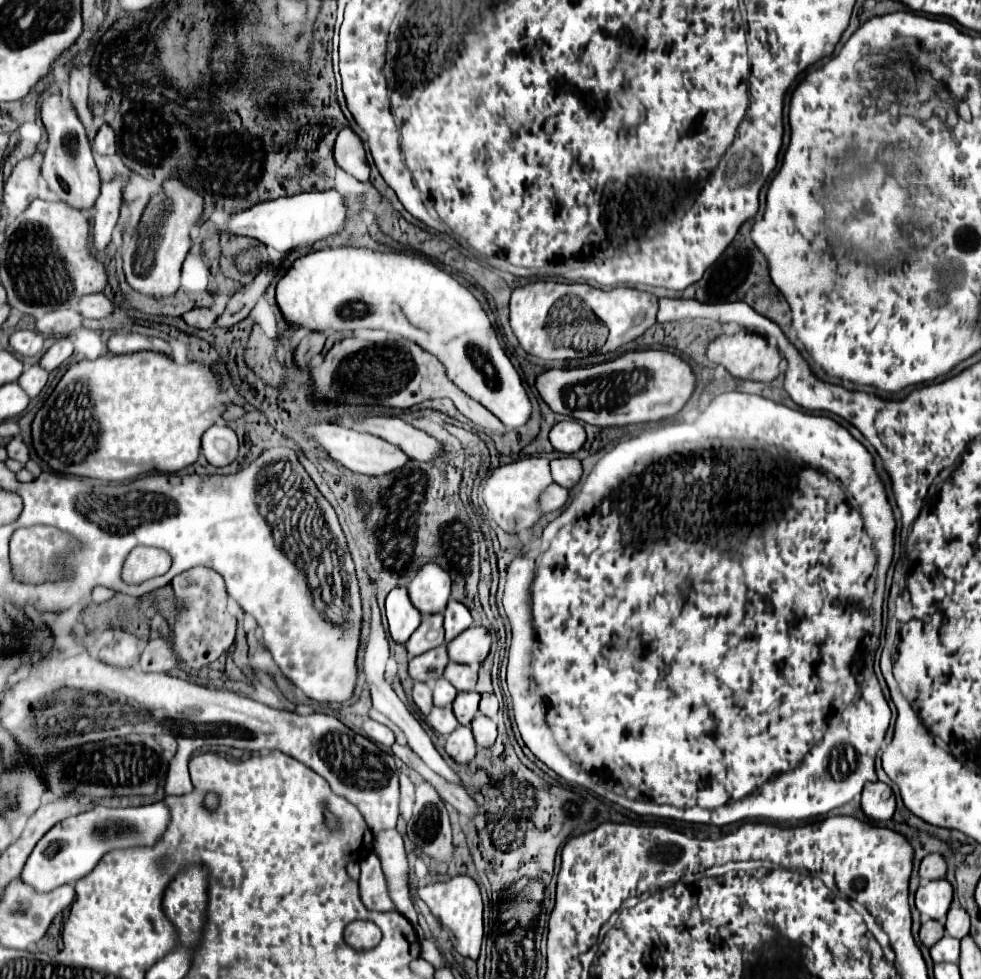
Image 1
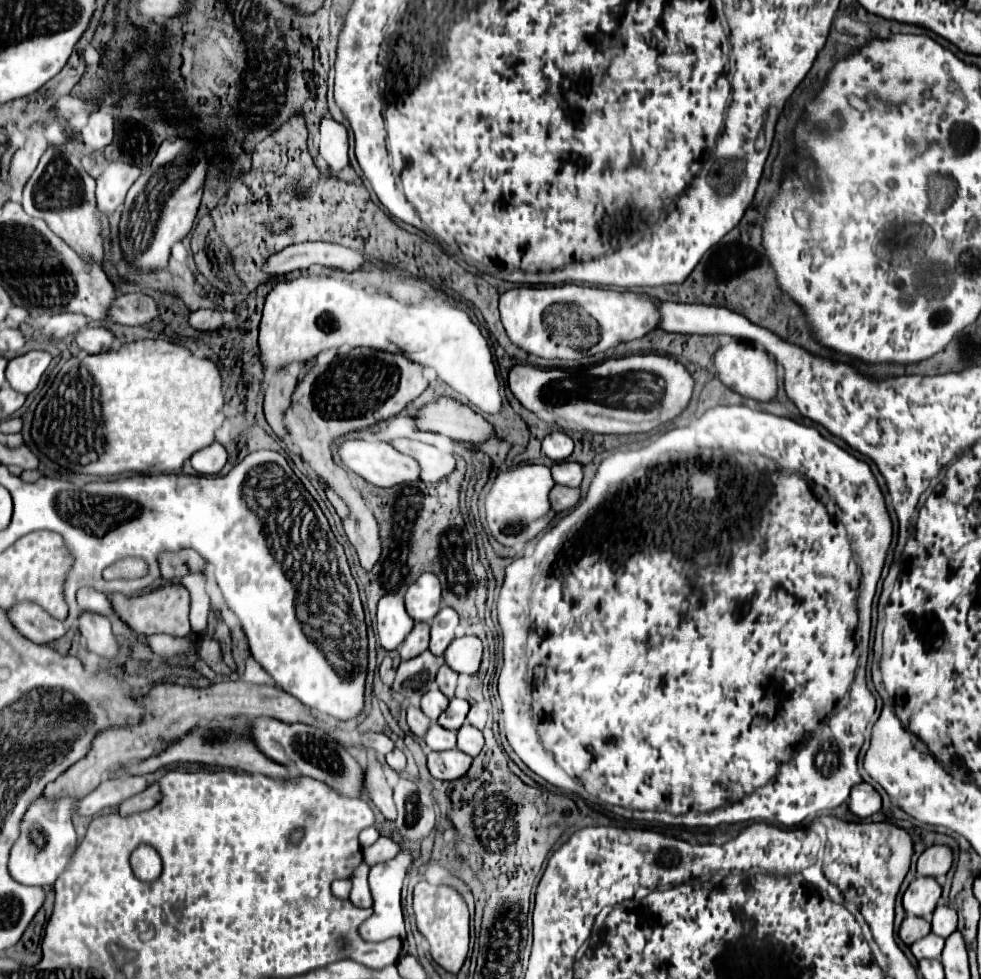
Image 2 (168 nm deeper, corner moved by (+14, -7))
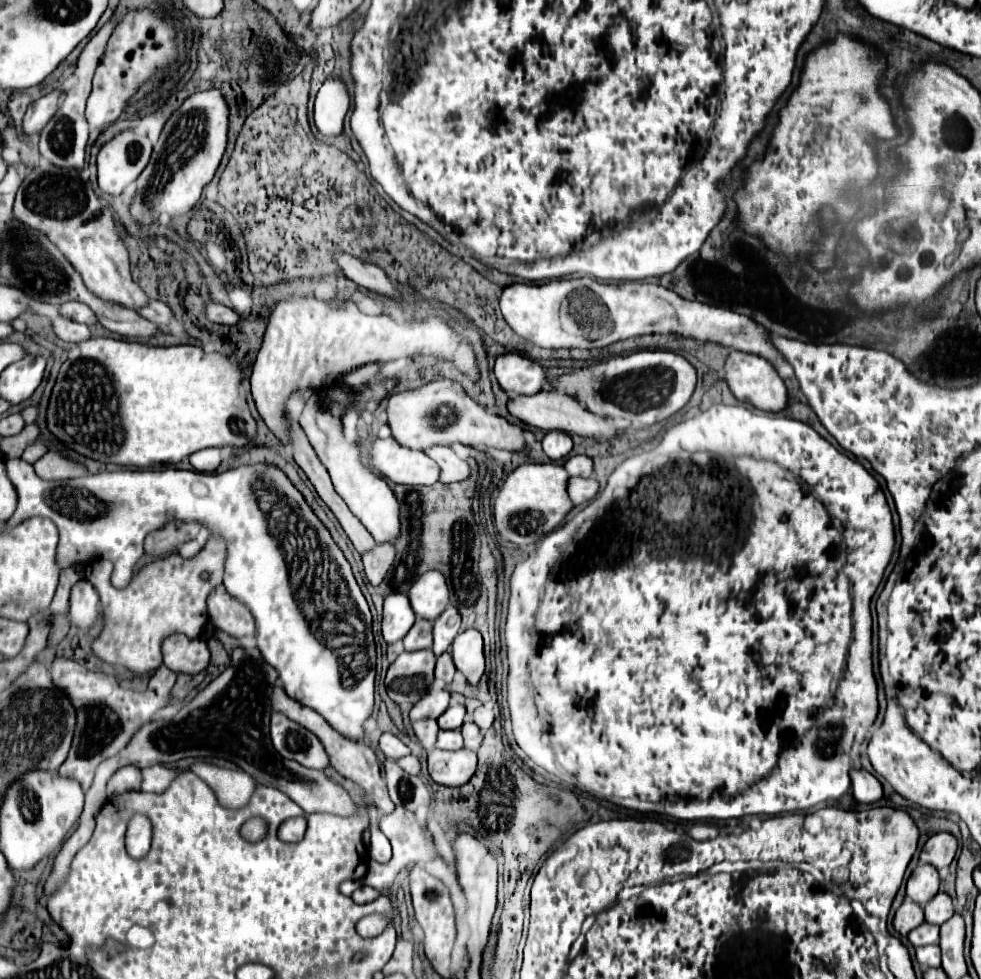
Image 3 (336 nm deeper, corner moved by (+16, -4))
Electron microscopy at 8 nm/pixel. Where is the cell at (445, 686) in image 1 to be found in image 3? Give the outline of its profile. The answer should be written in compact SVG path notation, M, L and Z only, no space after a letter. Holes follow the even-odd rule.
M432 689L428 695L424 695L410 711L410 721L420 721L420 719L438 719L446 709L448 709L450 693Z

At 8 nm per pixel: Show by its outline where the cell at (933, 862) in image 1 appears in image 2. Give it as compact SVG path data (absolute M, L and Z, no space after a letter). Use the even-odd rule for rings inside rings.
M930 846L918 858L918 876L946 876L952 866L952 850L948 846Z

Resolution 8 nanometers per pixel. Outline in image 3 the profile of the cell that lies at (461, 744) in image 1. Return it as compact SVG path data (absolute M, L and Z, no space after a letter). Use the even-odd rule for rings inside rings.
M432 749L428 753L428 771L430 777L444 787L462 787L476 773L476 753L468 749Z

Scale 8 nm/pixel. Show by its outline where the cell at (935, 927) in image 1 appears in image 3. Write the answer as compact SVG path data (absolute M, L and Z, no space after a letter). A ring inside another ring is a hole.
M904 901L894 915L894 921L892 921L894 929L904 937L912 929L916 929L920 923L924 923L924 911L918 903L912 903L912 901Z

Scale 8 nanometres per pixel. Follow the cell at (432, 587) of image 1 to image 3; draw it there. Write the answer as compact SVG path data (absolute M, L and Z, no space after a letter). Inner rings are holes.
M428 571L410 589L410 605L422 619L434 621L448 605L448 585L440 571Z

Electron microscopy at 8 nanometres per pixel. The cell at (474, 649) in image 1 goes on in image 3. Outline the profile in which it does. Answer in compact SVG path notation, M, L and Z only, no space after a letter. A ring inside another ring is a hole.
M478 629L462 631L452 643L452 657L456 669L468 679L470 685L476 685L484 675L484 643Z

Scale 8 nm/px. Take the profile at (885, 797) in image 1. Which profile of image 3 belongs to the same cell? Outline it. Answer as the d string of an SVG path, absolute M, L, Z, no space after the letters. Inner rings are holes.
M852 769L850 779L852 779L852 793L854 793L856 801L874 803L882 797L880 781L866 769Z

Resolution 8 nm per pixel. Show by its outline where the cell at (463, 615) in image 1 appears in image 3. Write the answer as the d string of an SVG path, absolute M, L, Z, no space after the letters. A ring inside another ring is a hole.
M448 607L436 621L434 621L434 655L442 655L454 641L460 631L460 613L456 607Z

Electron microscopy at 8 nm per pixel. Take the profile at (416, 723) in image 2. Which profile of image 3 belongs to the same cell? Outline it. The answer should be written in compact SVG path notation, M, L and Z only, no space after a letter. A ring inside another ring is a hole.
M424 719L424 721L416 721L414 723L414 733L420 739L424 749L432 749L436 745L436 735L438 735L440 727L434 719Z

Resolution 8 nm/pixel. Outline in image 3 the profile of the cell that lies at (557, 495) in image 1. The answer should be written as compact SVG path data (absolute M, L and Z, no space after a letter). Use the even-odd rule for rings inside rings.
M570 477L570 481L568 481L568 495L574 501L574 505L582 505L582 503L594 499L598 489L600 489L600 483L594 477L588 477L588 479Z

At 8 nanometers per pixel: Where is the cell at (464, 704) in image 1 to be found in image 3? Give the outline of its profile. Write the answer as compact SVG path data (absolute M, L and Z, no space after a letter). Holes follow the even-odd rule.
M452 705L440 715L438 725L440 729L460 729L464 723L464 715L466 715L466 709L462 705Z

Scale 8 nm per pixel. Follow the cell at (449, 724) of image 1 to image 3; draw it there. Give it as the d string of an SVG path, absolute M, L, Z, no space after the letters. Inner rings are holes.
M454 729L454 731L440 731L440 733L438 733L436 747L438 747L438 749L450 749L450 751L462 749L464 743L462 743L460 729Z

